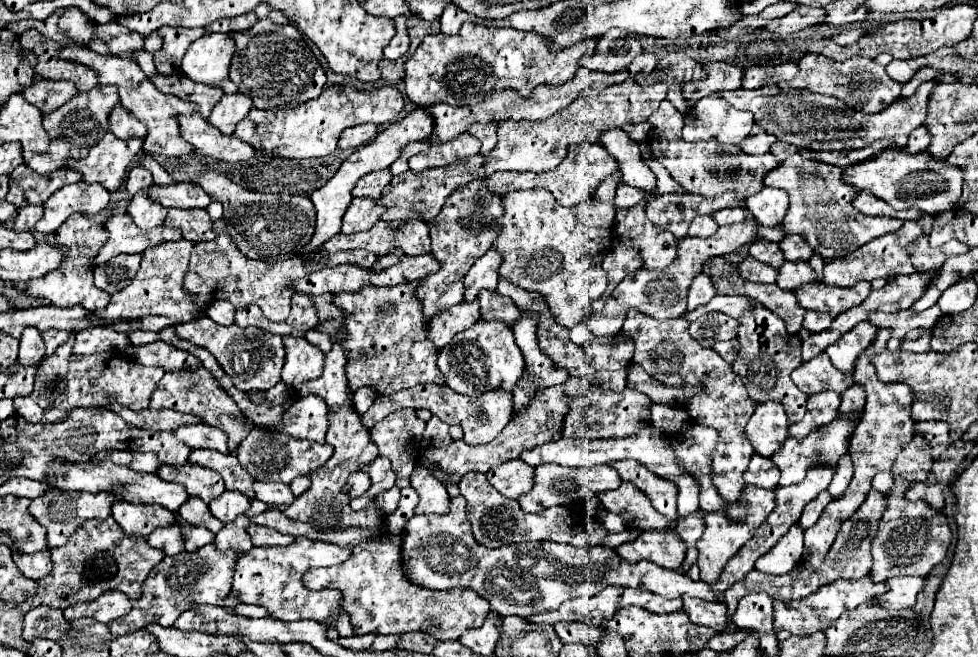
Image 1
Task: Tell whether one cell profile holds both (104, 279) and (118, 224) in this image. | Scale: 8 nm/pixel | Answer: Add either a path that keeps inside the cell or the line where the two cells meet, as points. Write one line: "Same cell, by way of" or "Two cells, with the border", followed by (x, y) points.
Two cells, with the border (95, 266), (103, 265), (103, 263), (106, 263), (107, 261), (110, 261), (113, 257), (117, 257), (117, 255), (122, 255), (123, 253), (141, 254)

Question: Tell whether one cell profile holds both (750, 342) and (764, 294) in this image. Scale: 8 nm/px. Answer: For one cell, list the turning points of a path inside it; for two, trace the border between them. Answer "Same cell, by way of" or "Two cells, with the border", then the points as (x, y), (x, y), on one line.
Two cells, with the border (753, 301), (761, 303), (769, 311), (779, 315), (785, 322), (786, 330), (790, 334), (799, 334)

